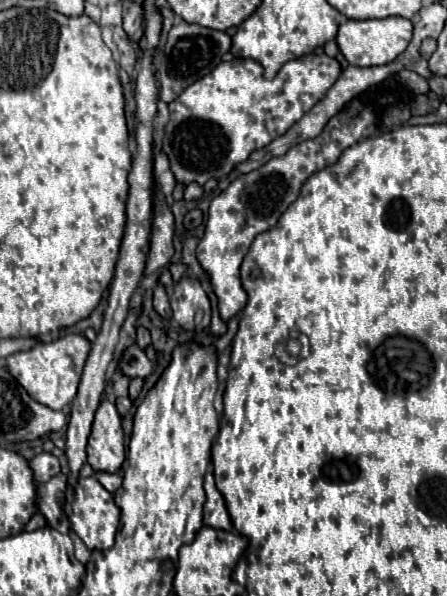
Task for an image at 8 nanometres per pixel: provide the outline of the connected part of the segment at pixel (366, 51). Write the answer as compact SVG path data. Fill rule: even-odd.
M389 16L383 20L343 20L337 32L339 52L351 66L383 66L393 62L409 44L413 36L413 24L407 18Z

